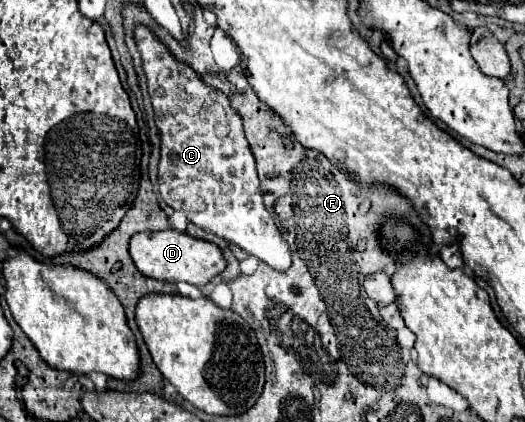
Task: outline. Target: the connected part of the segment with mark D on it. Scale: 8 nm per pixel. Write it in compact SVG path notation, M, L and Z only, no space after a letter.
M177 230L137 232L129 240L129 254L143 276L167 280L167 282L185 280L193 286L207 284L215 274L219 274L225 268L225 258L213 242L193 238L193 236L189 236L185 232L177 232Z

